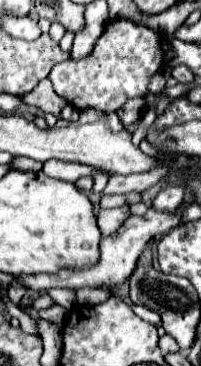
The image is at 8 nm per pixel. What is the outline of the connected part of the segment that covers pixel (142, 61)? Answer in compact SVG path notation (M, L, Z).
M112 19L100 39L94 45L94 51L88 57L76 59L76 61L66 61L66 63L56 63L48 75L48 79L54 85L54 91L58 95L64 95L68 103L72 103L78 109L98 109L98 111L118 111L128 99L134 97L146 97L150 79L162 69L164 65L164 55L162 55L162 35L138 25L128 19Z

